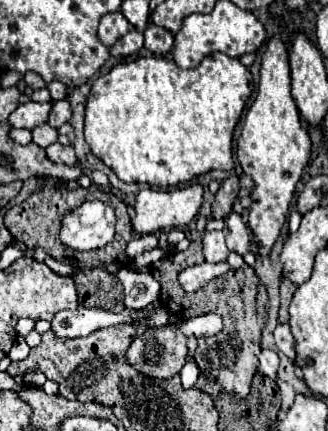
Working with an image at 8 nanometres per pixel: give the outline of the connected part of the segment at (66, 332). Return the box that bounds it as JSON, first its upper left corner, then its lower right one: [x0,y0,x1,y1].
[52,306,132,338]

